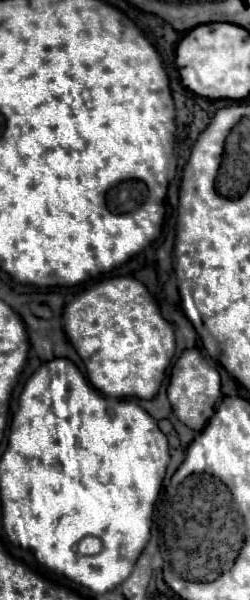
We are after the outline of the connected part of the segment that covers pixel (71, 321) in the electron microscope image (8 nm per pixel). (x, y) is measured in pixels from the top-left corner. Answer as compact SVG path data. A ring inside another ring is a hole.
M118 276L118 278L106 278L102 282L96 282L88 290L84 290L76 300L72 300L64 310L64 330L70 340L70 344L76 348L78 356L82 358L86 366L88 380L98 388L104 396L112 398L126 398L136 396L142 400L152 400L164 378L166 370L170 366L170 360L176 350L174 330L168 320L162 318L160 308L156 300L150 296L146 286L130 276Z

